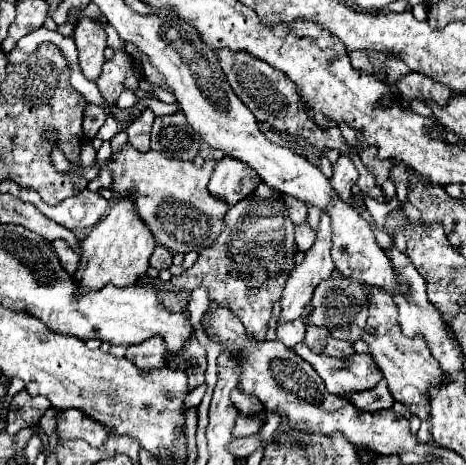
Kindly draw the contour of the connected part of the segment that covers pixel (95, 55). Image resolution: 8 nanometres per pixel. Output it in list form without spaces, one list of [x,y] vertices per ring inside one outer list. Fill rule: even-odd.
[[[82,17],[74,29],[74,41],[78,49],[78,63],[84,77],[96,81],[104,65],[106,33],[94,19]]]

